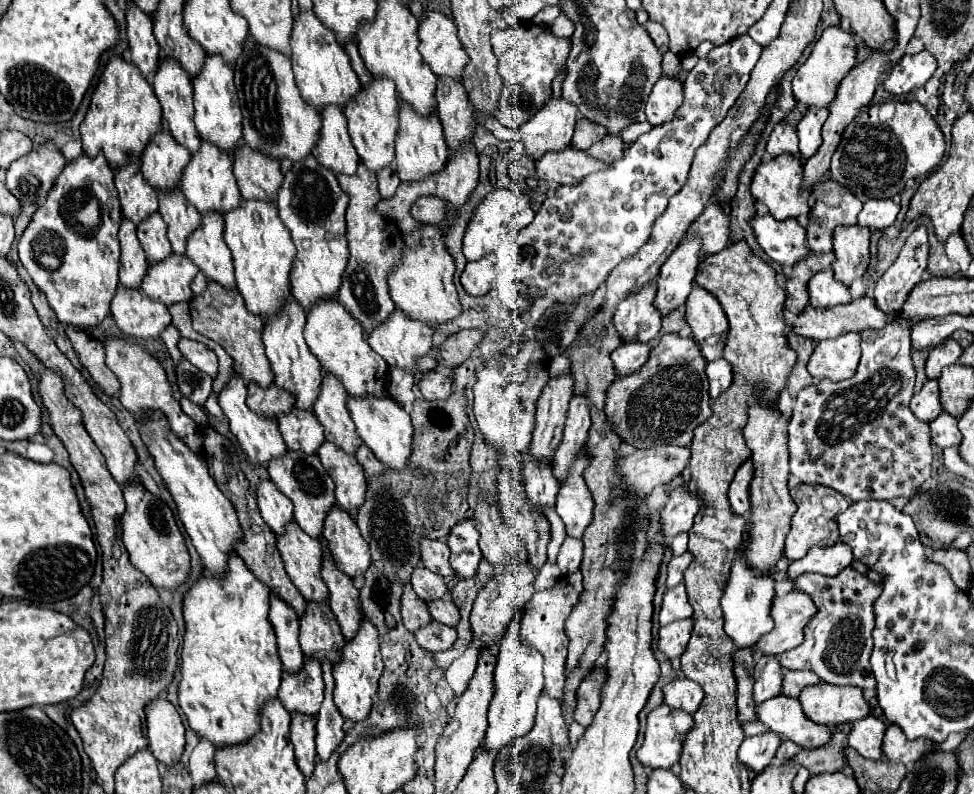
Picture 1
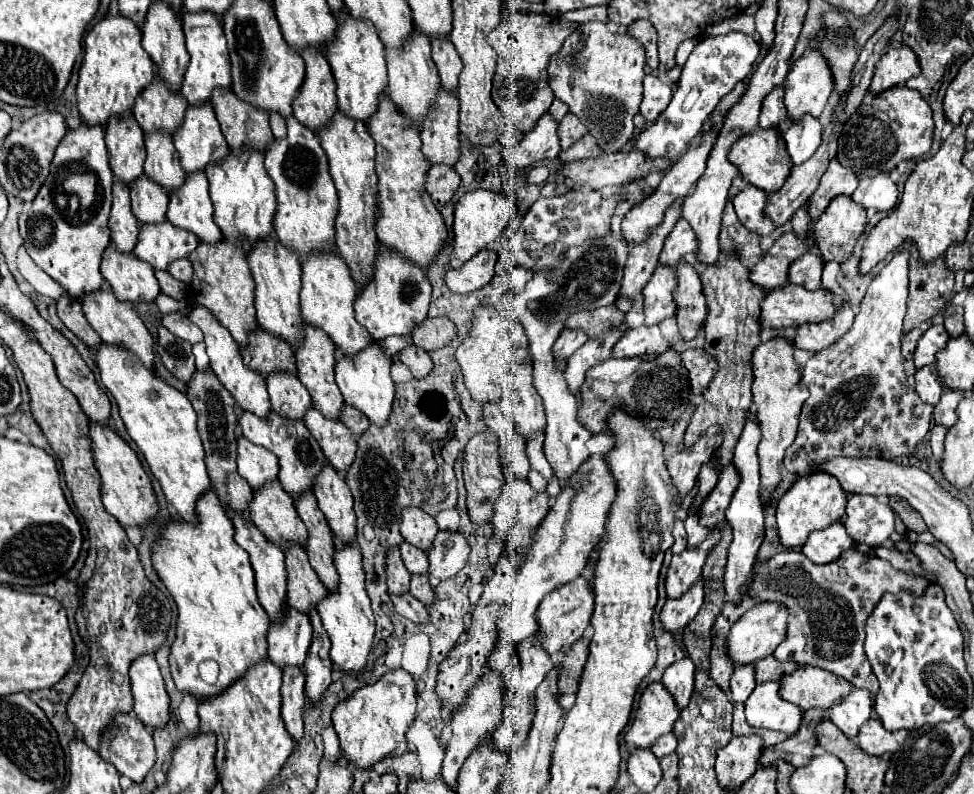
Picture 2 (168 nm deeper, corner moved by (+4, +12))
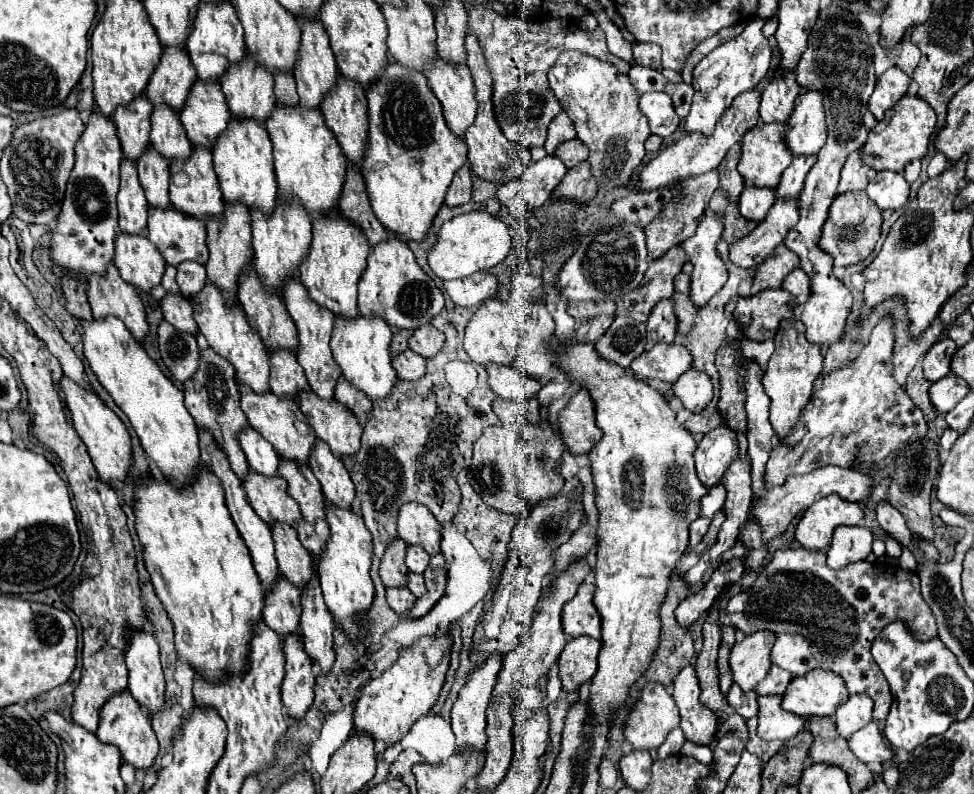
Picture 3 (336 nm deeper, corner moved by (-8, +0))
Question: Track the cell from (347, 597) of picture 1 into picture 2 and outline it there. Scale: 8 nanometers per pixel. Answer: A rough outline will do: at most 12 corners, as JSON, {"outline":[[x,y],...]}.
{"outline":[[315,494],[295,508],[309,532],[309,564],[329,590],[339,574],[333,564],[333,532]]}

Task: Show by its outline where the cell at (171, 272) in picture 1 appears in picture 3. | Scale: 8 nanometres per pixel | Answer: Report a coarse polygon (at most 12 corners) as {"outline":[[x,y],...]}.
{"outline":[[149,208],[147,238],[169,266],[209,258],[205,226]]}

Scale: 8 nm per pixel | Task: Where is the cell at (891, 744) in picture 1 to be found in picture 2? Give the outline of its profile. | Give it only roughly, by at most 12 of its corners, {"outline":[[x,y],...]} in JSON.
{"outline":[[871,718],[859,728],[857,746],[871,756],[895,752],[901,732],[887,732]]}

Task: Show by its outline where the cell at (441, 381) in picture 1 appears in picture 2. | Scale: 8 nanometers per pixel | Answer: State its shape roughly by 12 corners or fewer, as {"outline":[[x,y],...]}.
{"outline":[[407,346],[397,358],[415,378],[431,372],[431,358],[423,348]]}

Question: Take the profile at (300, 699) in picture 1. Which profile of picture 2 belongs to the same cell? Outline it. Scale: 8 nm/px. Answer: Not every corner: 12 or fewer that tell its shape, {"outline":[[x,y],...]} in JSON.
{"outline":[[287,606],[269,624],[267,652],[277,666],[301,668],[311,644],[307,614]]}

